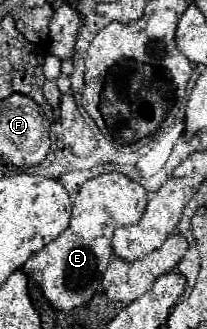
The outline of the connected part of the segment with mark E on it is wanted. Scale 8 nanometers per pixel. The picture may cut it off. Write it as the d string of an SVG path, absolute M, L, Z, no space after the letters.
M107 172L83 182L75 196L69 228L53 238L45 248L35 252L23 270L35 278L53 306L71 310L89 300L101 286L103 272L113 256L113 232L119 226L135 224L147 204L147 190L123 172Z

